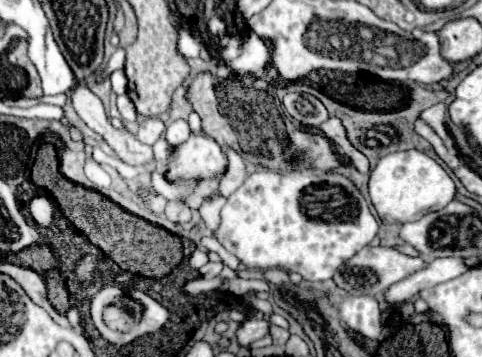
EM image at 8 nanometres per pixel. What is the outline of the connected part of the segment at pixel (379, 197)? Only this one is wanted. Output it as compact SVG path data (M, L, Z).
M402 150L386 154L378 160L376 168L370 170L370 200L384 224L404 224L416 218L442 210L450 200L454 200L456 186L446 170L420 150Z

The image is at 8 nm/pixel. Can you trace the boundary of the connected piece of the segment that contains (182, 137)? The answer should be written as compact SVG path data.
M174 120L174 122L168 124L168 128L166 128L166 140L172 146L180 146L188 138L190 138L190 126L188 126L186 120Z

